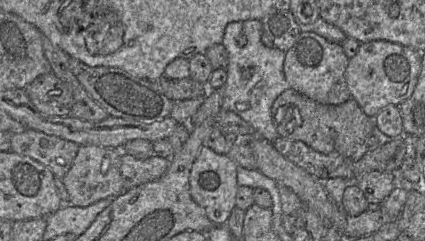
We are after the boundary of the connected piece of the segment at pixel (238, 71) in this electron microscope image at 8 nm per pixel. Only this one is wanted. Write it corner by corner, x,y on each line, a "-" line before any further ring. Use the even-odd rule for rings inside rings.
257,19
227,24
222,41
228,55
227,80
221,89
223,97
221,110
236,113
252,125
259,137
273,143
279,136
272,122
271,107
274,100
290,87
283,73
286,52
276,47
266,47
261,41
262,32
262,22
-
241,32
247,38
247,43
243,47
237,44
237,37

